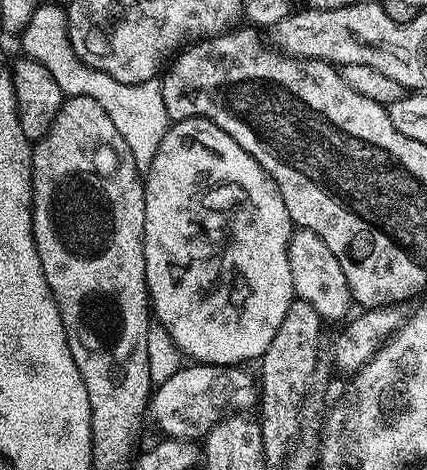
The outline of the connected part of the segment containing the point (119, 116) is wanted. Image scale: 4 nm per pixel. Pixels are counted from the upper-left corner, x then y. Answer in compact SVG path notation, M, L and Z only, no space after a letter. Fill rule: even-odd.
M63 53L63 69L47 69L51 77L55 77L55 85L59 85L62 96L65 97L92 97L94 101L99 101L103 109L107 109L107 117L111 117L115 129L123 136L123 141L127 141L127 149L131 149L131 157L135 157L135 165L138 172L148 173L155 161L155 155L159 153L159 145L163 137L169 132L171 120L167 113L167 105L163 105L163 93L161 92L160 78L149 79L146 83L120 83L115 81L107 73L88 67L77 55Z

